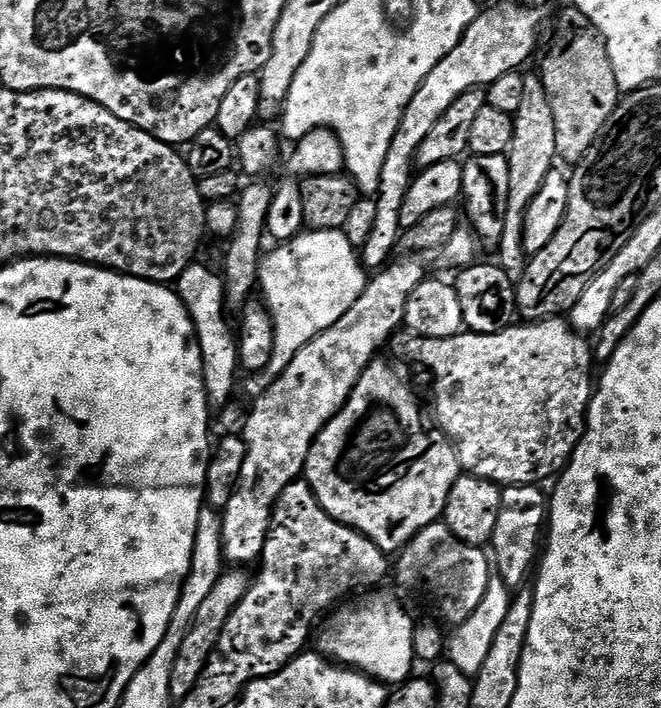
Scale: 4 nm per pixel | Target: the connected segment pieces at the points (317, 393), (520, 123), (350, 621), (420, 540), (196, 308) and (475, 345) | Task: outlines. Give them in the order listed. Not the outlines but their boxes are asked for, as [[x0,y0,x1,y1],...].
[[222,258,424,566],[494,74,558,282],[318,590,446,686],[394,522,494,626],[174,262,240,409],[404,318,594,486]]

